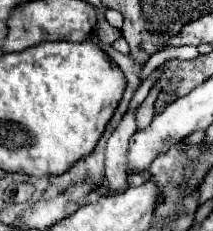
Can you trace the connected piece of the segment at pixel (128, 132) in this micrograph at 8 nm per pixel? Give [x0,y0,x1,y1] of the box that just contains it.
[106,111,136,189]

